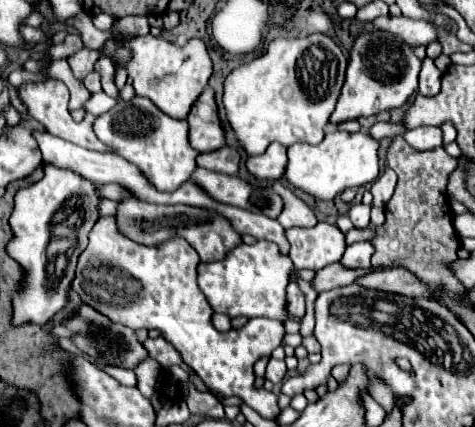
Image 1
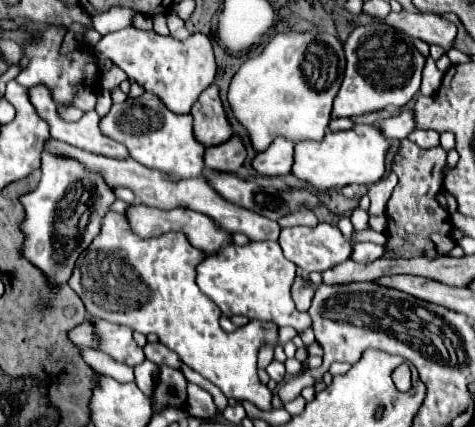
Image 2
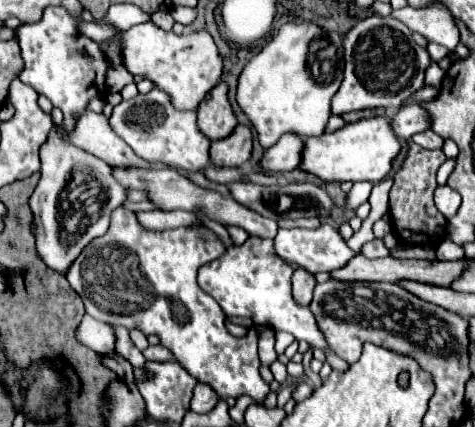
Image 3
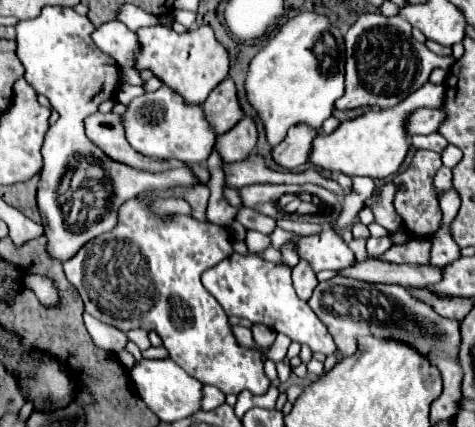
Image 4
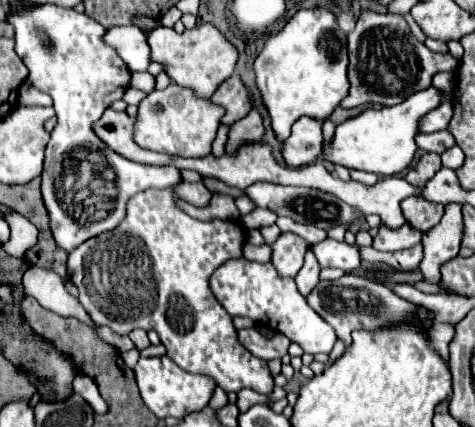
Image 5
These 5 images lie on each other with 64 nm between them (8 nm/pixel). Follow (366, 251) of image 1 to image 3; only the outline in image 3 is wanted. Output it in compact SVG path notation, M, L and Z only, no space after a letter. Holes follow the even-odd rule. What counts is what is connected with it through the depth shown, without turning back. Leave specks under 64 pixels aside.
M372 240L362 246L360 254L364 254L366 258L382 258L382 256L388 256L388 248L382 244L382 240Z

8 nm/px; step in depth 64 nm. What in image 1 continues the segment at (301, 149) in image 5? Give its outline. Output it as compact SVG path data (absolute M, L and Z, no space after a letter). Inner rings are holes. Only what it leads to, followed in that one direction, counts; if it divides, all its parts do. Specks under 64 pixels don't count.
M272 144L264 154L246 160L246 170L258 180L278 180L286 168L286 148Z

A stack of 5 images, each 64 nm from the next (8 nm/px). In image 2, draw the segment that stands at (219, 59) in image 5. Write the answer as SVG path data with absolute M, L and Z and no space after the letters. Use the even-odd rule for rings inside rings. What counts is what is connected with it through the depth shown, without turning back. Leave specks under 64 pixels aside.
M124 28L106 34L94 48L98 60L110 60L118 68L136 80L144 92L152 92L162 100L162 104L176 114L188 114L192 104L198 100L200 92L208 88L216 76L216 62L212 52L212 40L206 34L192 34L186 40L176 40L172 36L158 36L152 30Z

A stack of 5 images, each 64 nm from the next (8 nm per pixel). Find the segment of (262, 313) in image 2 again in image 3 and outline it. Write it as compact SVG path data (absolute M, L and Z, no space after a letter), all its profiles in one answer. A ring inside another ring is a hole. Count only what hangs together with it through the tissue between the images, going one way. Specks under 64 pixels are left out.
M249 237L242 246L226 248L226 252L220 258L204 264L198 270L198 286L220 304L220 308L224 310L228 318L246 316L254 324L270 326L274 330L286 330L294 334L296 340L306 340L314 348L322 348L326 352L326 360L330 362L332 369L346 371L349 364L332 352L328 352L324 336L316 328L316 320L312 312L306 306L298 306L294 302L292 284L290 284L292 272L294 272L294 266L278 256L272 240Z

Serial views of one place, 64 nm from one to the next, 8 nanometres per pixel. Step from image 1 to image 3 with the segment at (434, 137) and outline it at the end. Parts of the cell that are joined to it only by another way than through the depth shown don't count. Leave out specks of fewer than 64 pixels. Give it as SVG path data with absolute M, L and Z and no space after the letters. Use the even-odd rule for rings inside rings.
M424 130L424 132L418 132L412 136L412 142L416 142L418 146L422 148L428 148L428 150L434 150L434 148L442 148L442 138L436 136L432 130Z

